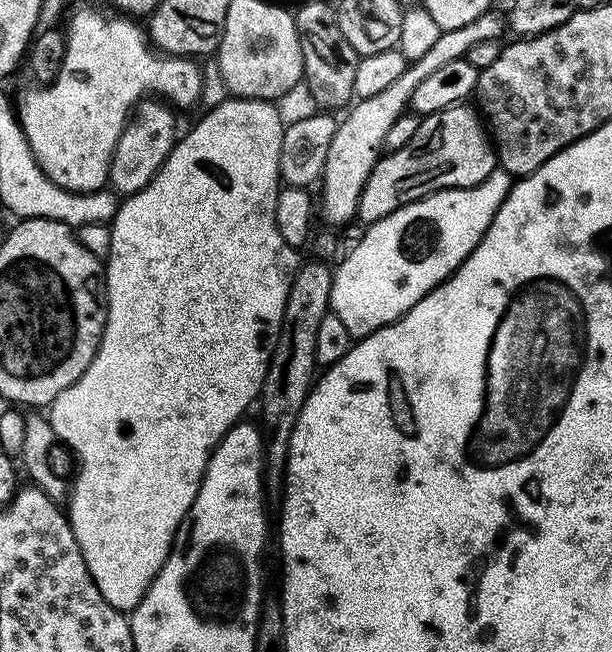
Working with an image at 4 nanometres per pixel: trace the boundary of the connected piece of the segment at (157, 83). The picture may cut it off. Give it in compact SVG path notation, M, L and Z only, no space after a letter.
M103 7L78 8L66 20L64 61L60 63L58 74L51 82L26 93L20 104L18 100L18 115L38 166L55 184L71 192L97 192L108 184L108 167L114 146L132 109L153 93L152 90L171 100L177 109L195 105L200 98L204 73L195 59L165 56L157 51L150 43L147 31L141 25L139 28L135 19L124 14L109 14Z

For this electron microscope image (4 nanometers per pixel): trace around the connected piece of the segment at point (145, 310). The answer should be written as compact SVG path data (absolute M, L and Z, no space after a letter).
M229 98L223 100L218 106L207 109L203 114L204 117L189 130L188 133L181 135L176 141L176 145L170 150L170 154L166 158L166 162L158 170L158 174L145 188L140 192L135 192L130 197L130 202L125 203L122 208L122 219L119 221L120 232L124 236L128 236L132 232L132 240L120 240L120 238L113 239L112 252L106 257L106 299L108 301L108 321L104 327L104 337L100 339L98 350L94 354L94 358L90 362L90 366L82 374L82 378L78 378L78 382L74 382L70 386L66 386L66 390L62 390L62 394L58 394L58 398L54 398L54 402L50 406L50 419L54 430L58 434L58 438L63 440L65 445L78 457L78 471L74 476L74 483L70 493L70 499L66 504L66 515L68 520L72 523L74 530L74 538L78 542L78 546L82 550L82 558L86 558L86 566L90 570L90 574L94 578L94 582L98 586L98 590L102 590L102 598L106 598L106 602L110 602L110 606L114 606L118 611L130 614L138 606L138 602L142 602L142 598L146 594L146 590L151 586L153 578L158 574L158 570L166 562L168 551L172 548L172 539L176 536L176 531L180 528L180 524L184 520L185 514L190 510L190 506L194 502L194 498L200 489L202 478L208 469L208 459L212 456L212 452L218 445L220 439L229 432L235 424L241 423L245 419L244 411L248 407L257 403L260 391L262 390L262 382L266 378L266 370L268 363L272 357L272 348L276 345L276 336L280 333L282 326L282 314L286 310L286 298L290 294L290 286L292 279L296 276L298 267L297 253L289 244L282 238L282 234L278 234L278 222L274 218L274 210L278 202L278 194L282 187L282 177L280 175L280 151L282 150L282 138L284 137L284 129L286 127L285 121L280 121L280 112L276 109L277 105L270 100L242 100L239 98Z

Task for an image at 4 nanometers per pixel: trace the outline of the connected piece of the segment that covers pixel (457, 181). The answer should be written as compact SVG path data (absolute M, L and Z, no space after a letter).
M466 104L456 105L423 117L417 133L411 136L406 146L387 153L377 160L374 170L370 172L370 178L366 180L366 186L363 187L362 198L359 199L356 211L357 219L363 221L363 225L367 226L388 217L394 210L427 195L429 191L440 191L444 188L472 188L481 184L497 169L495 148L492 147L485 125L479 113L474 108L472 110L468 107L469 105Z

